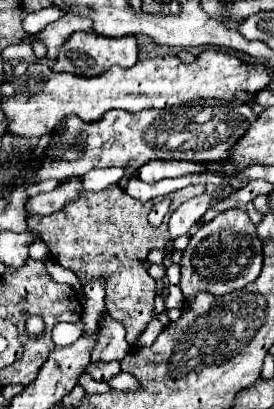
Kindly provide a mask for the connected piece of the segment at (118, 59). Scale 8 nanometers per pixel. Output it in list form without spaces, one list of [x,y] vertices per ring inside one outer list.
[[[74,33],[66,45],[60,49],[58,61],[52,67],[58,73],[76,73],[84,77],[96,77],[108,71],[112,65],[132,67],[138,61],[138,41],[136,37],[102,37],[98,33]]]

